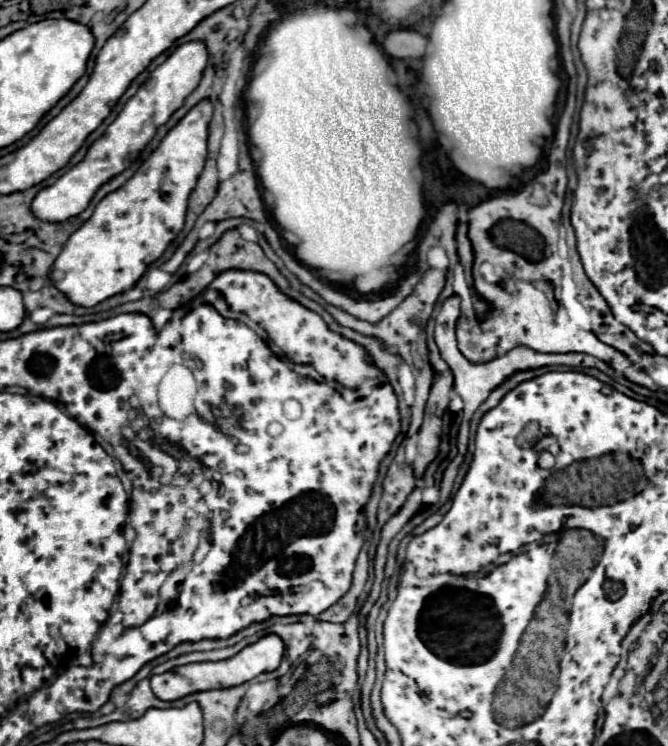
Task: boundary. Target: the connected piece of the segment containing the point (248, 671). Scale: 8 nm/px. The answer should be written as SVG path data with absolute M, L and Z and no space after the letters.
M268 634L264 638L260 638L256 644L246 646L242 652L238 652L236 656L228 658L228 660L220 660L220 662L198 662L198 664L186 664L186 666L178 666L170 672L158 674L150 678L150 686L152 692L156 694L156 698L160 700L178 700L184 698L188 694L194 692L202 692L202 690L216 690L216 688L232 688L238 684L244 684L252 678L256 678L258 674L264 672L274 672L280 666L282 660L282 652L284 652L284 644L276 634Z

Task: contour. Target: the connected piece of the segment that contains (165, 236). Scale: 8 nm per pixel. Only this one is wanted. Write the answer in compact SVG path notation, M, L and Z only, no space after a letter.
M208 100L198 102L164 136L136 174L124 186L106 194L94 214L68 238L50 268L50 280L72 304L90 308L132 288L148 264L162 256L170 238L182 230L188 196L206 162L210 118L212 104Z

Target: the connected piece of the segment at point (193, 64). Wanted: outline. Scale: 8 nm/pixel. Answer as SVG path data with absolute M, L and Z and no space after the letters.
M186 42L186 44L178 46L166 58L166 62L162 62L150 74L150 78L138 88L138 92L124 104L124 108L116 116L116 120L88 148L82 162L72 166L52 186L42 188L34 196L34 200L30 204L30 212L34 212L34 216L38 216L38 220L42 220L42 222L64 222L72 216L78 216L88 206L88 202L92 200L96 190L104 182L108 182L110 178L114 178L116 174L126 170L138 158L140 150L150 142L156 128L162 126L184 104L186 96L200 84L206 62L208 62L208 50L206 50L204 42Z

